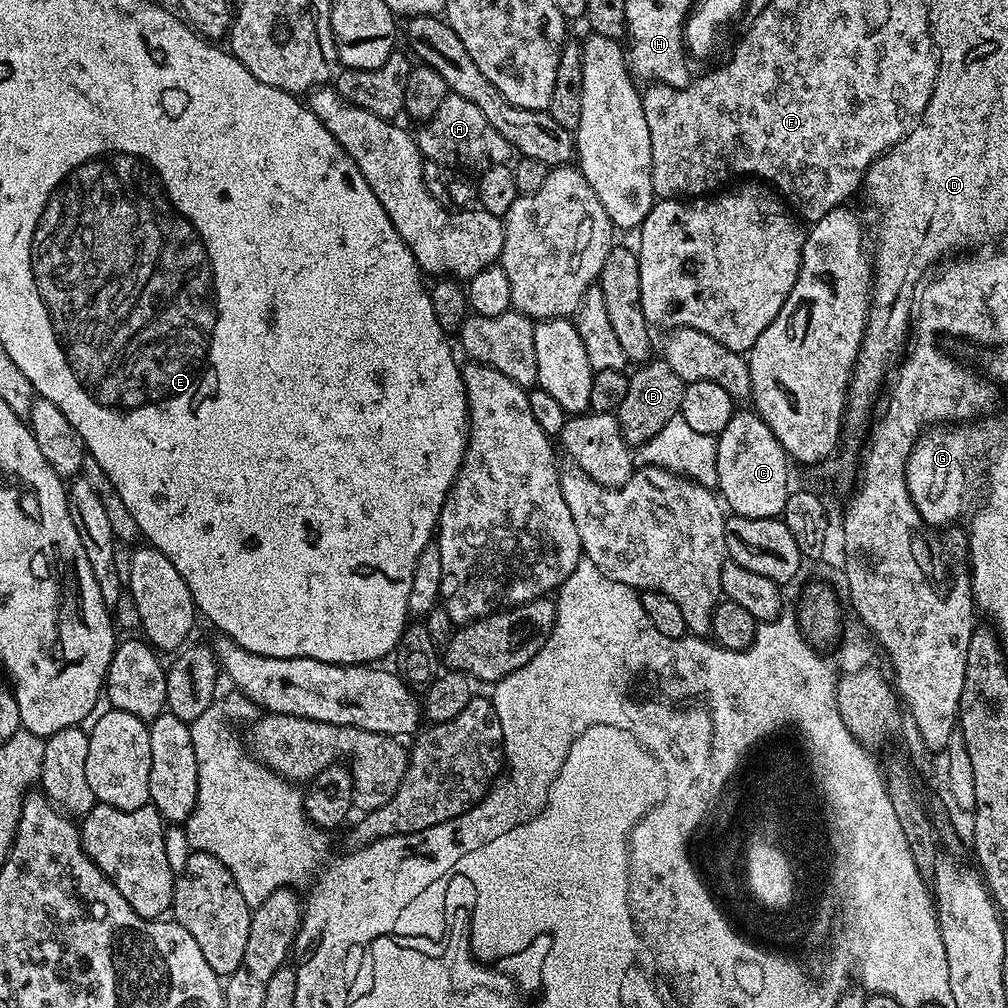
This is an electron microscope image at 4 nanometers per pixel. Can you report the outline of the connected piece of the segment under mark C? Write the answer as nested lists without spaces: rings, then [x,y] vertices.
[[[754,410],[735,411],[730,422],[717,435],[717,489],[735,515],[772,519],[783,515],[790,493],[788,464],[790,460],[784,447]]]

